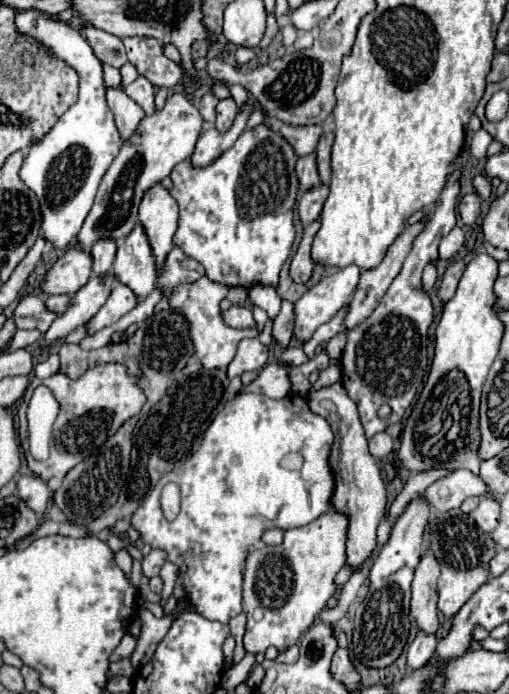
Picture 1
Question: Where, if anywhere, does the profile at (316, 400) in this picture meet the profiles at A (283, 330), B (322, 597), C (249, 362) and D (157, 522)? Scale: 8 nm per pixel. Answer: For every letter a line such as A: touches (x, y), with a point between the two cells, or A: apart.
A: apart
B: touches (347, 532)
C: apart
D: touches (328, 448)

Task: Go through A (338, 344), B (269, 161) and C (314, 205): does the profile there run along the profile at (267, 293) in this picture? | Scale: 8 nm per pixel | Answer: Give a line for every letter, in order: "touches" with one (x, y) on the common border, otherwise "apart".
A: apart
B: touches (263, 284)
C: apart

